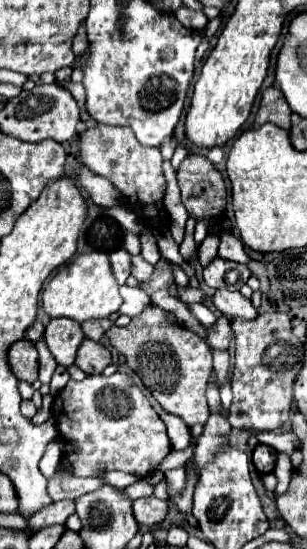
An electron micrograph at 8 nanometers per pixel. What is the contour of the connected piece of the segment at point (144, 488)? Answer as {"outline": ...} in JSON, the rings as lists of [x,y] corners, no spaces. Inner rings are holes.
{"outline":[[[146,479],[126,487],[126,497],[132,497],[132,501],[138,497],[148,497],[148,495],[152,495],[152,485]]]}

